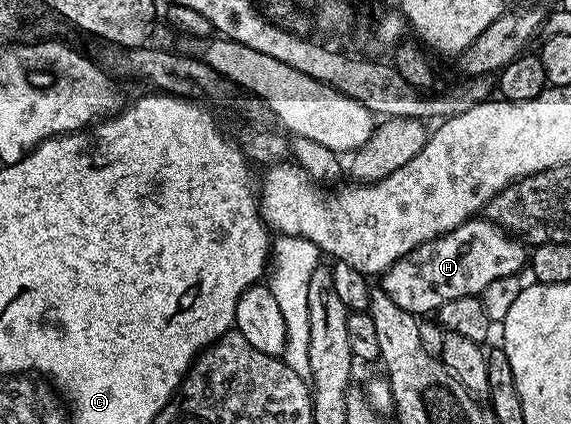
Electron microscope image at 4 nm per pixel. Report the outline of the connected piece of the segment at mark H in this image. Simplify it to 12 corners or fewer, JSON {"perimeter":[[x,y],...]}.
{"perimeter":[[474,217],[380,276],[413,315],[480,296],[526,244]]}

